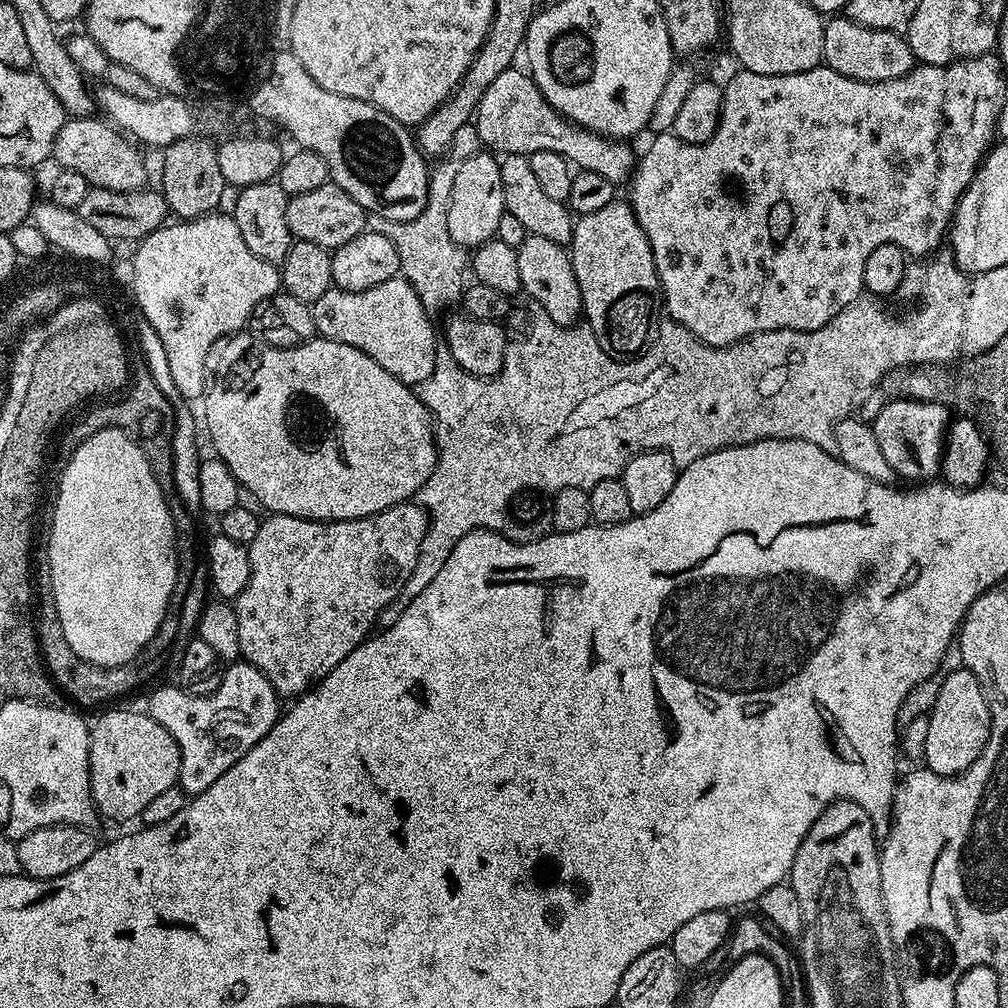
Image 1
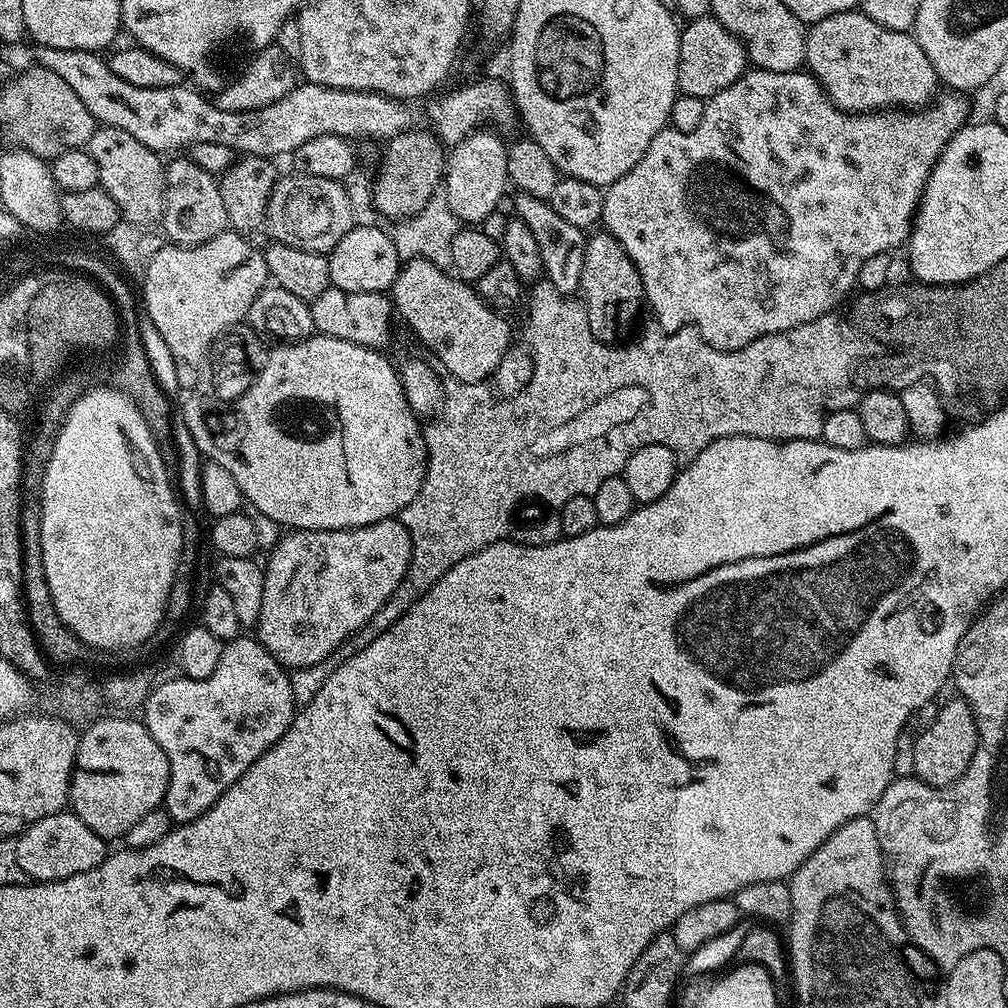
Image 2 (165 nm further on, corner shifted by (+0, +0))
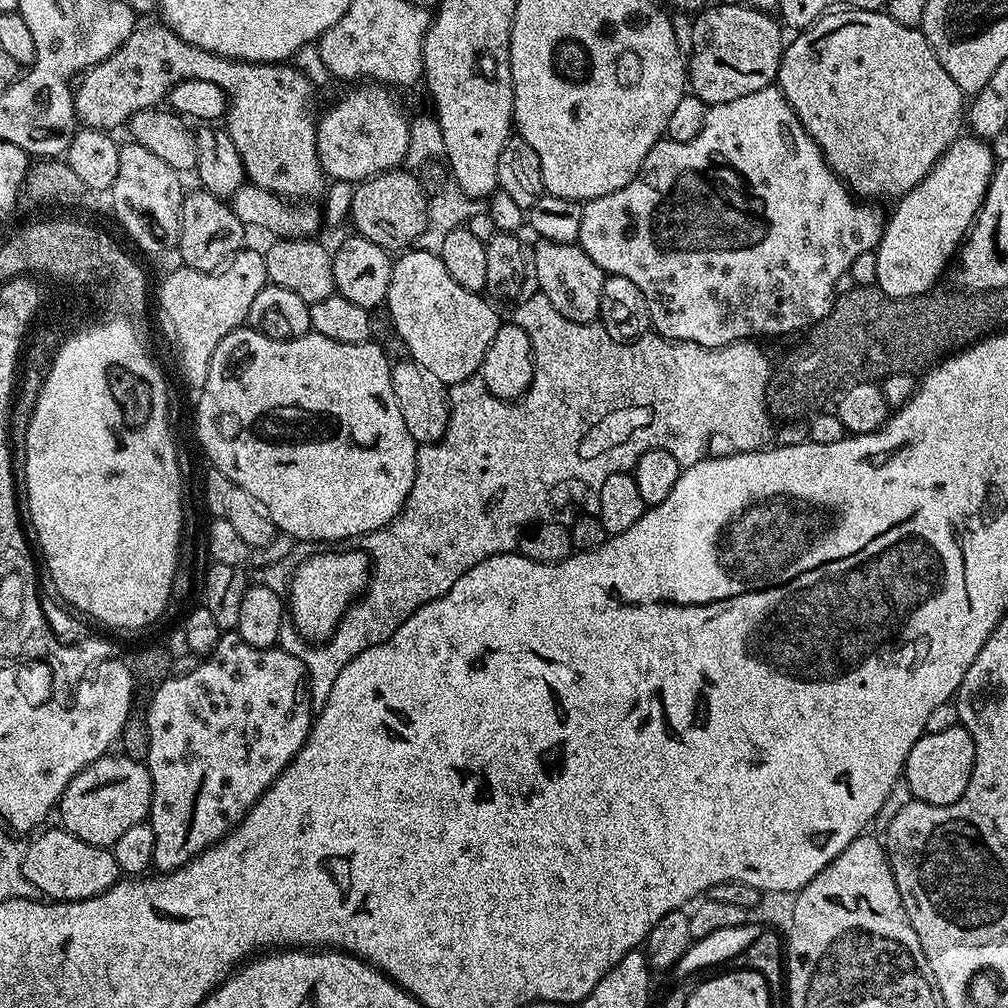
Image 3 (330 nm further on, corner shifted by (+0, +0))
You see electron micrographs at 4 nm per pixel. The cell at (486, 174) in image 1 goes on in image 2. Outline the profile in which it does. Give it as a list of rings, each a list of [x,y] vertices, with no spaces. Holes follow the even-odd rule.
[[[477,130],[462,142],[451,145],[444,165],[442,191],[448,200],[449,209],[460,222],[468,226],[479,225],[486,214],[501,207],[500,199],[504,196],[504,187],[509,187],[506,158],[508,149],[505,141],[500,141],[495,131]]]

